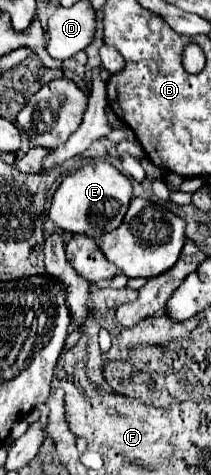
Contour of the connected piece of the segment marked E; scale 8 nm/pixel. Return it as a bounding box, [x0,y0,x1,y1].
[50,162,132,238]

